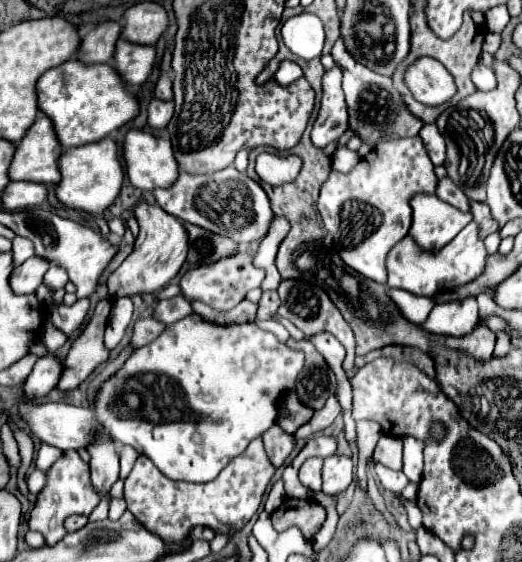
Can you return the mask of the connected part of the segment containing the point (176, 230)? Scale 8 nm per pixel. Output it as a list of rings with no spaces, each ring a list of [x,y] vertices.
[[[140,203],[134,209],[134,217],[140,225],[140,235],[134,243],[134,253],[130,253],[108,277],[108,293],[112,297],[160,291],[172,277],[178,275],[188,255],[188,231],[182,221],[168,215],[162,207],[148,203]]]

